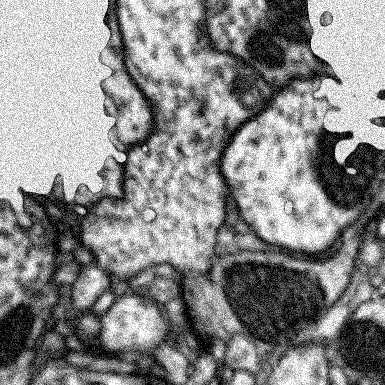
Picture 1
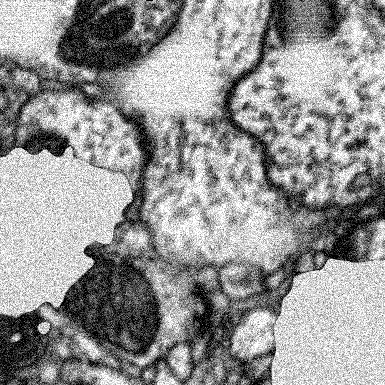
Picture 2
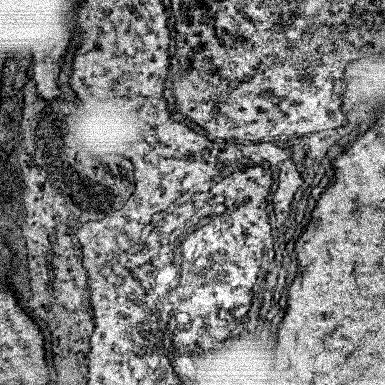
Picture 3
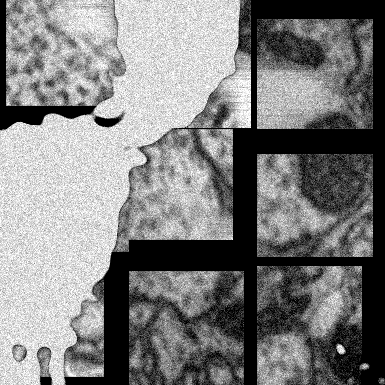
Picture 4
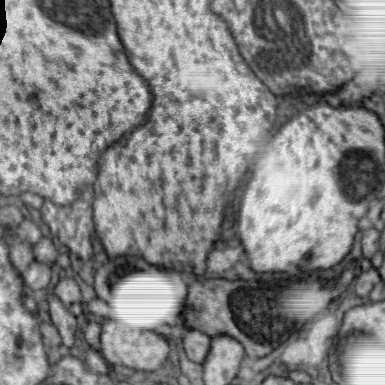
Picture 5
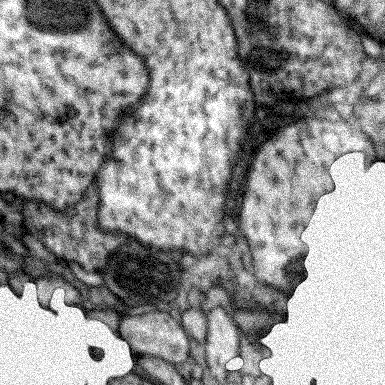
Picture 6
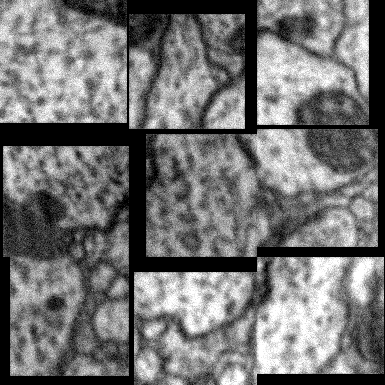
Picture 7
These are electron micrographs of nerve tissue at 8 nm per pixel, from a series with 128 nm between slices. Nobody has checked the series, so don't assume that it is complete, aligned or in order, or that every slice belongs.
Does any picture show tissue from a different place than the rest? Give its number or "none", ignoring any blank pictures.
3

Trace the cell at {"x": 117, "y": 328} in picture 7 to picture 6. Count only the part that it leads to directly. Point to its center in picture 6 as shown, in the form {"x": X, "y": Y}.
{"x": 159, "y": 334}

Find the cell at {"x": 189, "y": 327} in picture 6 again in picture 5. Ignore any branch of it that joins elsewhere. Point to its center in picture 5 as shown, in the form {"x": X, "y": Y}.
{"x": 197, "y": 342}

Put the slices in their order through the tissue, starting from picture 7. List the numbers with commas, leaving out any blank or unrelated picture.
7, 4, 1, 2, 5, 6

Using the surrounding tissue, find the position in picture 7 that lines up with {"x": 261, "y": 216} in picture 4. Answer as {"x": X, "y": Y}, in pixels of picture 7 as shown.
{"x": 270, "y": 172}

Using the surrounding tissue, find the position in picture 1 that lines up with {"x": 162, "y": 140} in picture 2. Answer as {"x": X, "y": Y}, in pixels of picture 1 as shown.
{"x": 221, "y": 150}

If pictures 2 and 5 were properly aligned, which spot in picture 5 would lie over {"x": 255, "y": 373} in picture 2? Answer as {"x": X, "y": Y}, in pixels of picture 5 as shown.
{"x": 123, "y": 376}

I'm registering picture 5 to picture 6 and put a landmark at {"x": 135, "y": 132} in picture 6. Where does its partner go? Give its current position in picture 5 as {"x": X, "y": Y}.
{"x": 138, "y": 128}

